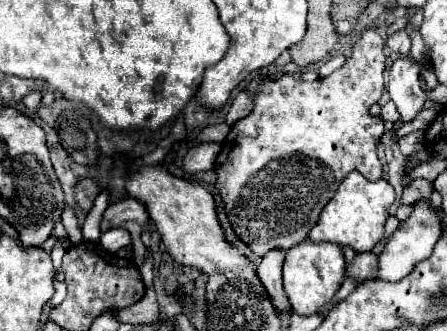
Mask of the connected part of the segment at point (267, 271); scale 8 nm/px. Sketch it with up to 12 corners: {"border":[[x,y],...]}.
{"border":[[273,248],[257,268],[279,312],[289,312],[281,266],[285,250]]}

